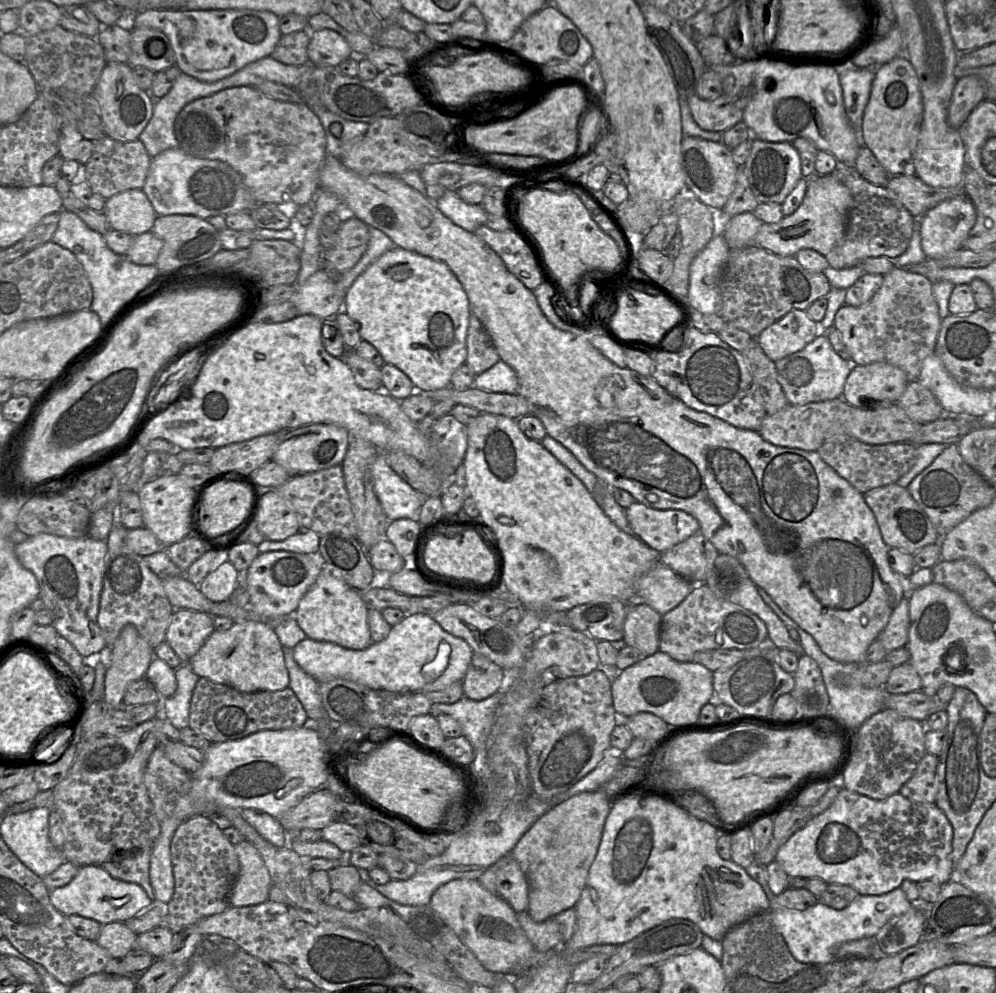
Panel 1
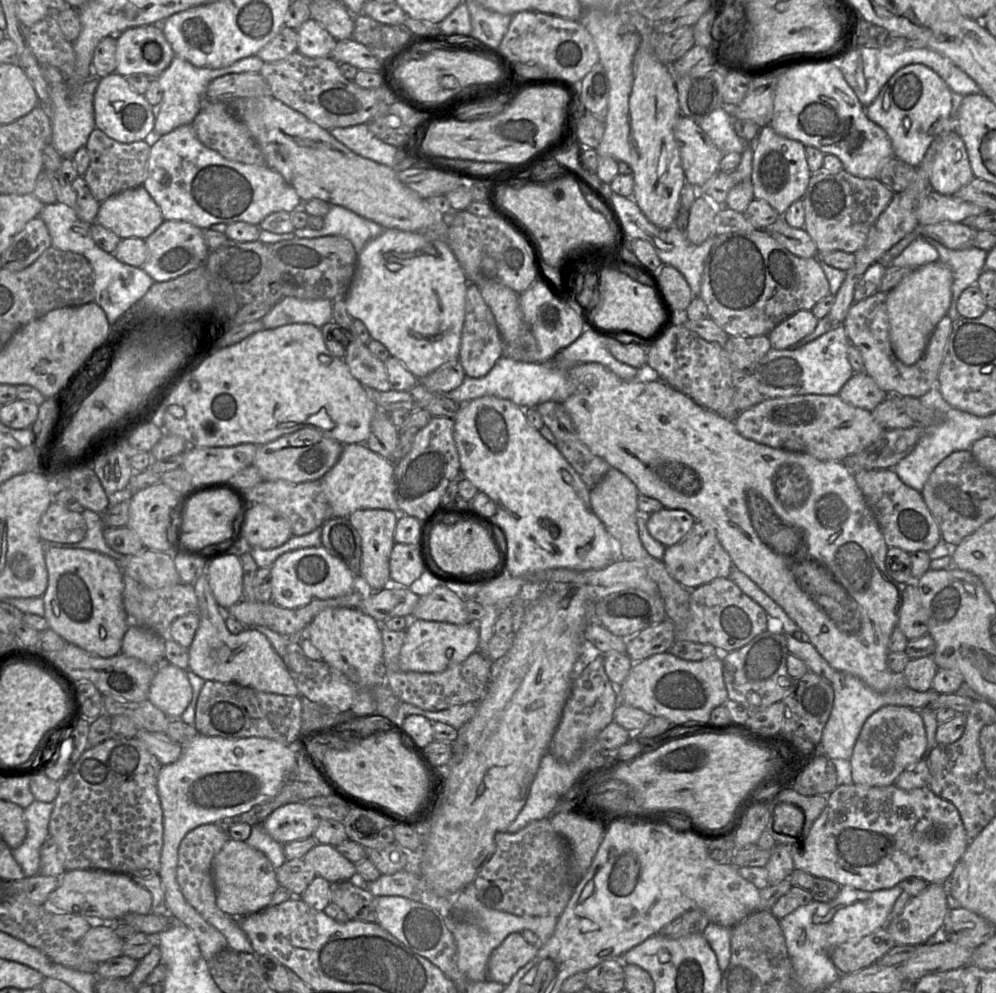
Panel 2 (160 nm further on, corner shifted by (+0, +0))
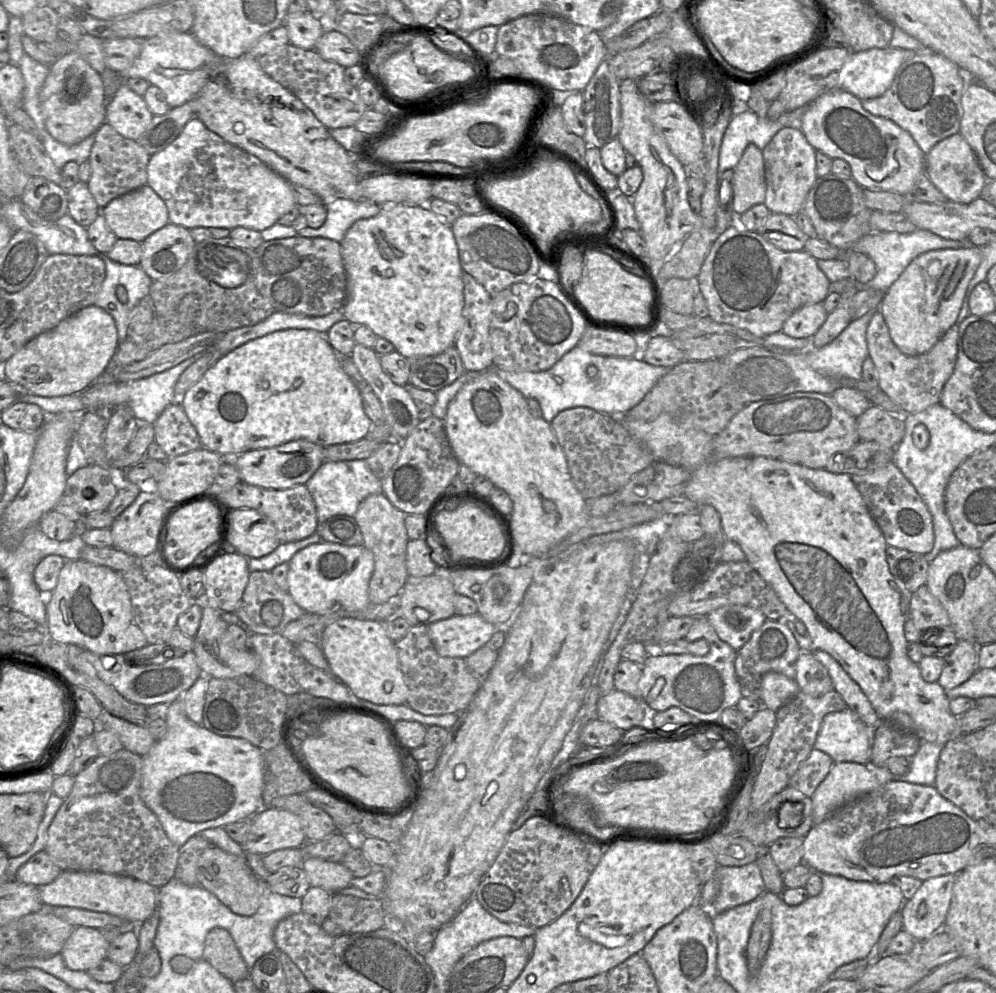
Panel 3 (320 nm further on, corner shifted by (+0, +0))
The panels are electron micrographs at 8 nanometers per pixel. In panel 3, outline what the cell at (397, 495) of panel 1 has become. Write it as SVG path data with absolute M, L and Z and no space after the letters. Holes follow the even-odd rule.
M365 460L324 461L305 485L314 500L319 524L336 515L354 516L364 499L382 493L382 480L371 472Z

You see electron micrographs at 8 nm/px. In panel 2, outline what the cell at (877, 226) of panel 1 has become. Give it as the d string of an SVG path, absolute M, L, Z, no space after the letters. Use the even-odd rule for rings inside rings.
M844 169L837 173L824 170L814 173L802 198L805 209L804 229L817 245L818 253L836 250L854 253L865 245L870 228L894 195L880 180L859 178Z

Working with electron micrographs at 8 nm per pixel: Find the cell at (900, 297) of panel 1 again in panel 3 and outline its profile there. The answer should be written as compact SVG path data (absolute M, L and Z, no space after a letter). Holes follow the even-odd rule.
M878 309L872 316L867 330L868 356L876 369L879 388L905 414L921 412L940 402L943 388L951 377L957 359L959 325L953 324L928 352L909 356L894 344L888 326Z

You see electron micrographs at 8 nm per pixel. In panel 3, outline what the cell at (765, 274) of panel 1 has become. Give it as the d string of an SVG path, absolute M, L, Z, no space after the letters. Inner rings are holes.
M737 217L736 222L712 243L696 280L712 320L745 329L760 338L781 331L784 322L802 306L822 303L829 293L830 284L818 267L817 259L810 253L805 250L783 251L758 232L742 228Z

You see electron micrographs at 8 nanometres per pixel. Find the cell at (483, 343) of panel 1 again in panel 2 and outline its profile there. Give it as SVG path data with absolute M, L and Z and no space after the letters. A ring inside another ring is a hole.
M468 283L465 297L465 320L459 351L459 360L466 376L471 378L484 377L503 355L504 343L495 318L481 296L478 286Z

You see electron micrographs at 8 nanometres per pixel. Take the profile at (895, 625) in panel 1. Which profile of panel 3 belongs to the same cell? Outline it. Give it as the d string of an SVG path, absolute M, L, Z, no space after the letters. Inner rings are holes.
M926 585L911 596L910 619L921 633L930 629L951 629L947 611Z

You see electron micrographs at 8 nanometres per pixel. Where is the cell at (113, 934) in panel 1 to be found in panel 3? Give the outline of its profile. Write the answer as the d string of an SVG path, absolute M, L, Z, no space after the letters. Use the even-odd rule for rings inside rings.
M75 927L66 940L61 955L68 968L87 971L107 958L110 942L99 929Z

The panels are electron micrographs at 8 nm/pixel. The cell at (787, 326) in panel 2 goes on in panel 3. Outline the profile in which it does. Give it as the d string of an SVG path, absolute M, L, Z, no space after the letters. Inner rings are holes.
M823 303L802 306L784 322L781 331L793 338L812 338L827 315Z

